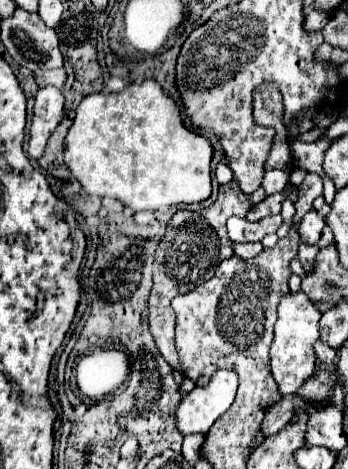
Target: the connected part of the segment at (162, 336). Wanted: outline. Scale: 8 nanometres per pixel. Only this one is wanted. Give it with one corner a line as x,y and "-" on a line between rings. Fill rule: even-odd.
230,181
226,185
220,185
218,199
210,207
198,211
198,215
192,211
178,211
170,219
166,227
166,235
160,241
154,257
154,287
148,299
148,309
150,309
148,319
150,319
150,333
154,335
160,353
166,357
172,369
180,369
178,353
174,347
174,311
170,307
172,297
188,293
190,289
214,277
218,265
232,255
232,245
230,239
226,237
226,221
232,215
246,217
264,197
266,193
262,187
246,195
242,193
242,189
238,189
236,181

